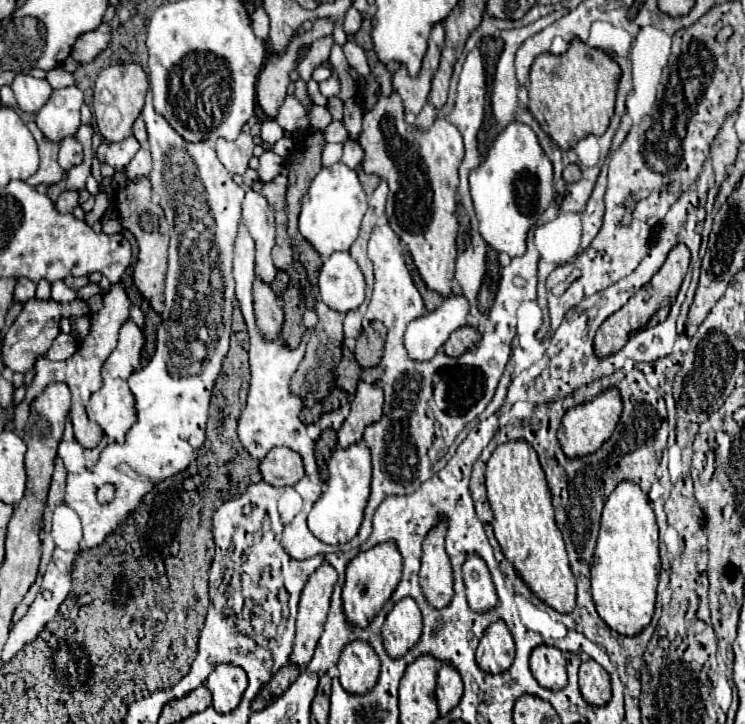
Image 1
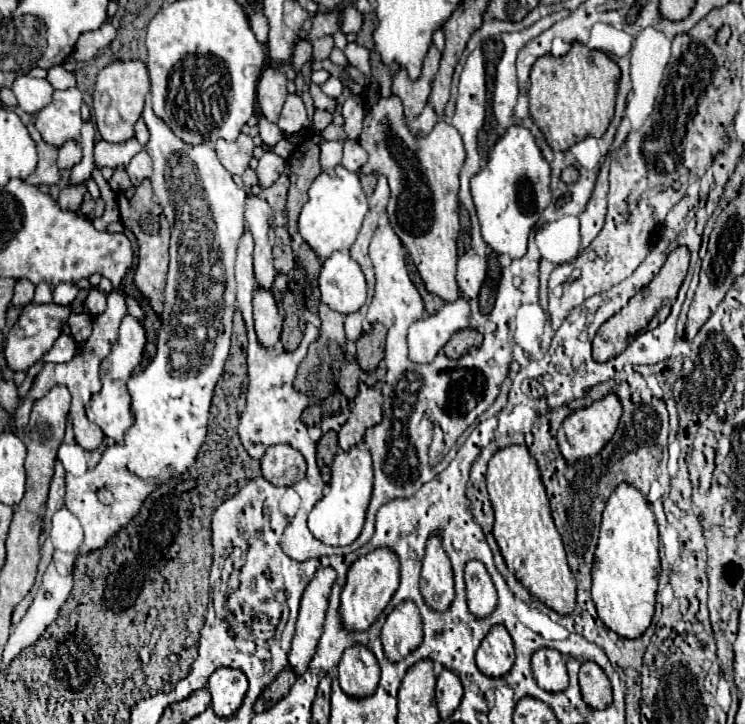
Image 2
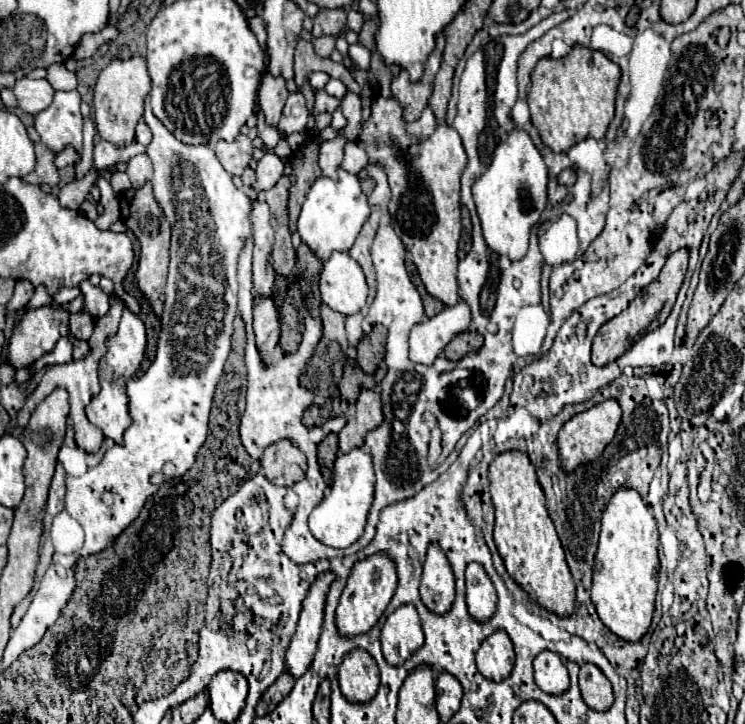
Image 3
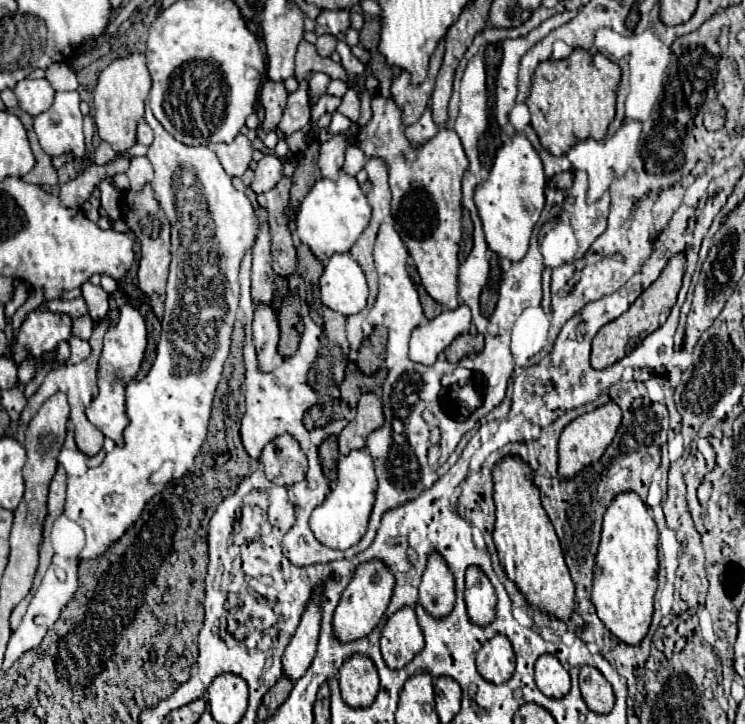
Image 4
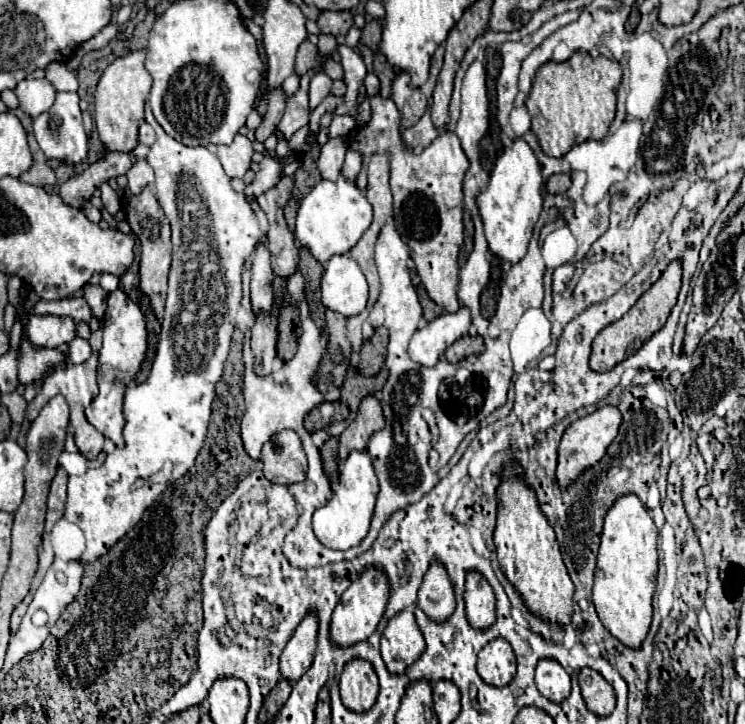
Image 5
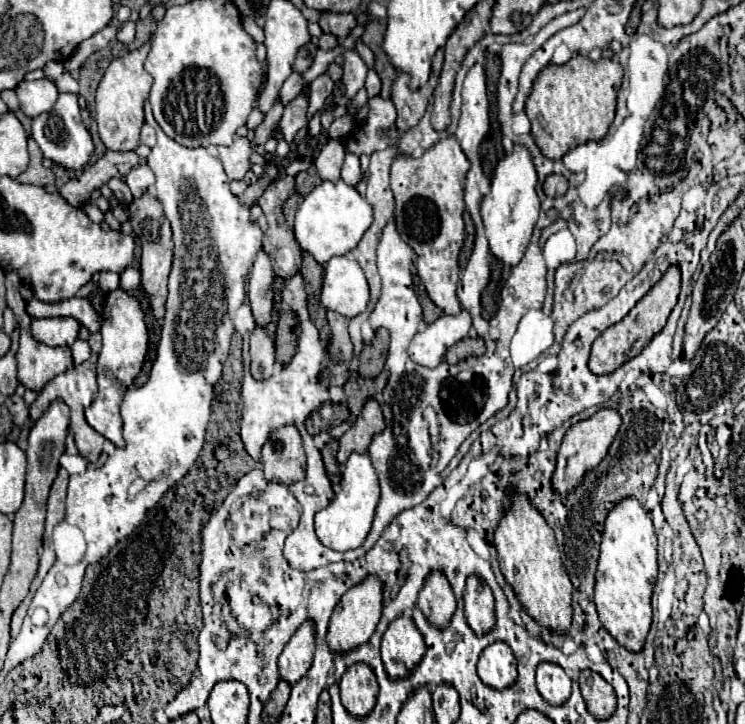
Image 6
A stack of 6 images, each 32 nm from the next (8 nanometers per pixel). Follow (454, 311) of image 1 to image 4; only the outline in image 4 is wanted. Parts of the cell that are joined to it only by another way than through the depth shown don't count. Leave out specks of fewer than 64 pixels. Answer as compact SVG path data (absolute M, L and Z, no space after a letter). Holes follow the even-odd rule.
M460 304L456 310L444 310L434 320L418 326L410 338L410 360L432 366L444 348L448 348L458 336L470 330L470 308Z

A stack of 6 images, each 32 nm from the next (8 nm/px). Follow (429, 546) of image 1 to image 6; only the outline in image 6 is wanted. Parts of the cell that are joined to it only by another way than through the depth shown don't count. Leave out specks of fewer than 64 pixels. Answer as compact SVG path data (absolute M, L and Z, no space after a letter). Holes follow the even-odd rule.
M432 572L426 578L426 584L420 590L416 606L422 610L422 614L434 628L442 630L448 626L448 622L456 612L456 600L444 574Z

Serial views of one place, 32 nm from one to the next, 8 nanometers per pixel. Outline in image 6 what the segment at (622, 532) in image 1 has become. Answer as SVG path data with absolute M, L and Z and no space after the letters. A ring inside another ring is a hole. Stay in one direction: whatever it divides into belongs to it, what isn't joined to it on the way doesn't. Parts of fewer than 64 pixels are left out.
M624 498L620 504L616 504L608 514L602 532L594 602L602 626L630 652L642 650L652 624L650 596L658 572L656 548L658 540L652 518L640 506L640 502L636 498ZM628 632L632 632L632 638L628 638Z

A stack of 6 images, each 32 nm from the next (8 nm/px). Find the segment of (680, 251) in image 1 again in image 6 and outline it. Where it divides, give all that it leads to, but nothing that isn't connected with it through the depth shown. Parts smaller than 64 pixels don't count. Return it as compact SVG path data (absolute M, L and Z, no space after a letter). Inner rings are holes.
M670 266L670 270L664 274L664 278L626 314L626 318L622 322L610 326L608 330L604 330L604 334L600 334L600 338L596 338L596 342L592 344L592 354L590 354L590 362L588 362L590 372L598 374L598 376L612 374L624 362L638 356L650 344L650 340L666 326L666 318L670 316L672 308L676 306L678 292L680 292L680 272L676 266Z

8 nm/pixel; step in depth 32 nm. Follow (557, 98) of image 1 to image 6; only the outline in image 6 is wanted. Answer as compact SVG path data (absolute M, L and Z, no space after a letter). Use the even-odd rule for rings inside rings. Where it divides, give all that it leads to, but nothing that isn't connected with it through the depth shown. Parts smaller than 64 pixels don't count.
M576 54L562 66L546 66L526 100L526 114L532 124L532 136L542 154L560 160L572 148L588 140L602 140L614 120L616 92L622 84L622 66L614 58L592 62L588 56Z

